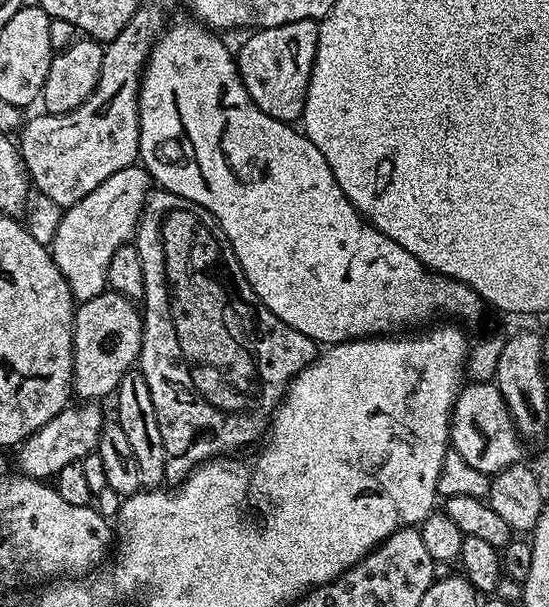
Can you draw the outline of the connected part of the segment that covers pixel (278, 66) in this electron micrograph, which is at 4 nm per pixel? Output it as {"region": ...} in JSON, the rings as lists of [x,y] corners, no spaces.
{"region":[[[300,19],[296,23],[259,29],[251,34],[236,49],[236,60],[238,73],[242,76],[252,103],[256,103],[256,107],[260,107],[264,115],[272,115],[272,119],[287,123],[297,122],[304,111],[310,72],[316,57],[318,21]]]}

